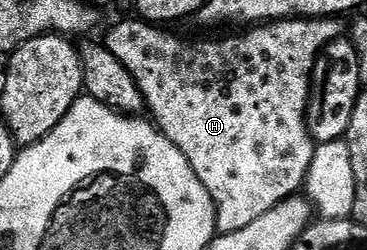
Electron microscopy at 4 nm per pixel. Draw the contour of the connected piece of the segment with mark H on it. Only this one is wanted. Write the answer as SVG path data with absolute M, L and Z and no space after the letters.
M286 17L283 21L271 21L268 23L257 23L246 31L242 37L217 37L214 41L184 41L181 37L176 37L173 33L164 33L164 28L150 23L144 19L137 21L121 21L106 37L103 37L103 43L131 71L131 79L139 87L139 91L145 100L145 109L151 114L152 120L158 129L191 163L199 183L207 187L207 195L211 195L213 206L217 212L217 233L234 233L243 231L243 227L248 227L250 223L255 223L259 215L267 215L271 207L275 207L280 201L286 201L287 198L294 196L304 186L305 176L309 173L309 168L313 162L313 151L315 142L309 134L309 128L305 122L307 110L309 108L309 90L313 79L313 68L317 62L317 57L331 42L342 36L343 25L341 29L340 20L337 17Z

